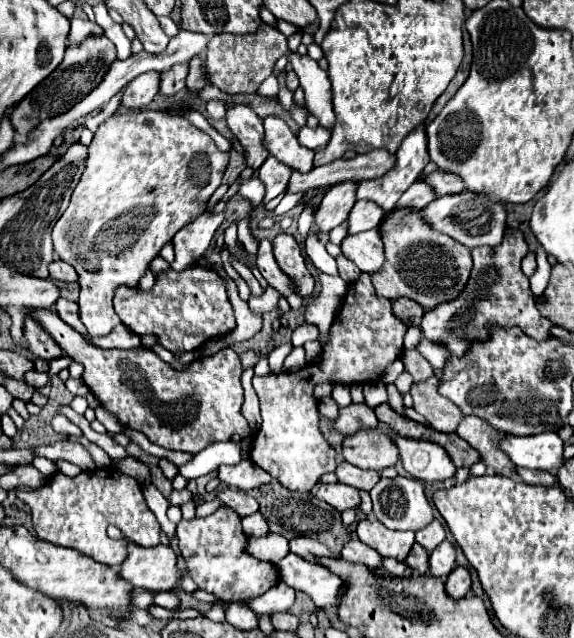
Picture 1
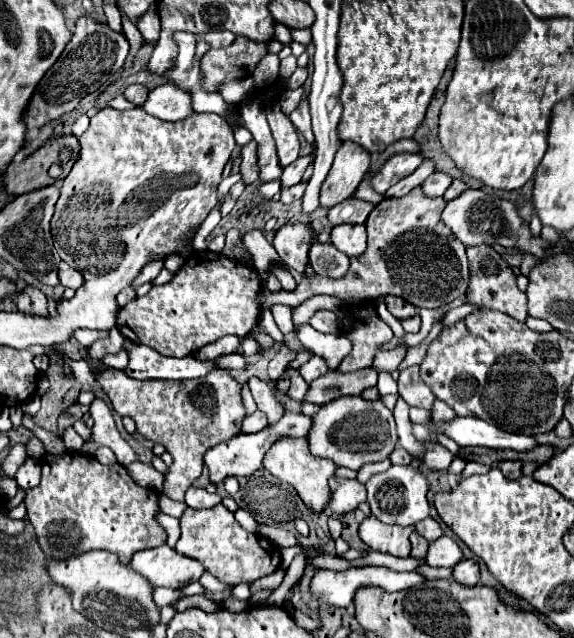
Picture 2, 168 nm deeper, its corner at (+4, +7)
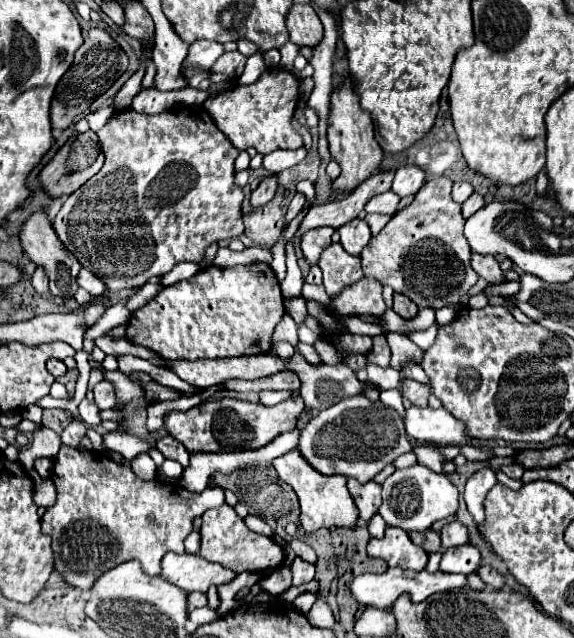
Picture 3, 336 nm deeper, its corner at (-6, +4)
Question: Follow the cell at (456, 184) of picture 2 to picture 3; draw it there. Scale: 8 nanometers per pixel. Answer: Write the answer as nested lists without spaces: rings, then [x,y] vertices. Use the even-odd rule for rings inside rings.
[[[473,193],[465,203],[463,203],[463,217],[469,219],[475,211],[479,211],[485,205],[485,199],[479,193]]]

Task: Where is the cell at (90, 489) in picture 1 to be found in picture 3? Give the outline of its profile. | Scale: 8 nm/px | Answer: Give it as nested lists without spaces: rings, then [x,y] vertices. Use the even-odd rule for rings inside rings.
[[[61,445],[55,457],[51,479],[57,487],[57,503],[45,511],[41,531],[53,539],[55,569],[69,585],[83,591],[89,591],[103,571],[131,559],[141,561],[149,575],[161,575],[161,559],[167,551],[185,553],[183,541],[193,531],[193,519],[225,503],[221,487],[191,493],[179,483],[143,481],[131,467],[115,463],[105,453],[93,455],[67,445]]]

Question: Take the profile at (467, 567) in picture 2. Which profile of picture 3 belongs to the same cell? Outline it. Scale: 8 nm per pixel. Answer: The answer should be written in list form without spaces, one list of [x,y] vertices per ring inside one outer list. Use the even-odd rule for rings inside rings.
[[[483,565],[479,571],[477,571],[477,575],[491,587],[491,589],[501,589],[503,585],[505,585],[505,581],[503,581],[503,575],[499,573],[499,571],[495,571],[495,569],[491,569],[489,565]]]

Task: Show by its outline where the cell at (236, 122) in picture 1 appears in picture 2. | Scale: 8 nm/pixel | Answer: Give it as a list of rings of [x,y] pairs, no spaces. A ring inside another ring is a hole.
[[[255,140],[245,144],[241,150],[241,176],[245,184],[251,184],[259,176],[259,166],[257,166],[257,144]]]

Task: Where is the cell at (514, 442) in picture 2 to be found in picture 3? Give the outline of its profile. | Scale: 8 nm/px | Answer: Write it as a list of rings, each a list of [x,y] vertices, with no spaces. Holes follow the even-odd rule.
[[[409,407],[405,409],[405,429],[409,439],[425,441],[425,443],[439,443],[439,445],[461,445],[471,441],[465,433],[463,423],[451,417],[445,409],[421,409]]]

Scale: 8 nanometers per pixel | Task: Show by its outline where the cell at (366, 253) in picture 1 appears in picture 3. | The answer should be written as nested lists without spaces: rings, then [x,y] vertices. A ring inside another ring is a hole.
[[[353,219],[351,223],[345,223],[339,229],[341,235],[341,245],[347,253],[351,255],[359,255],[363,251],[363,247],[369,243],[371,239],[371,231],[369,225],[363,219]]]

